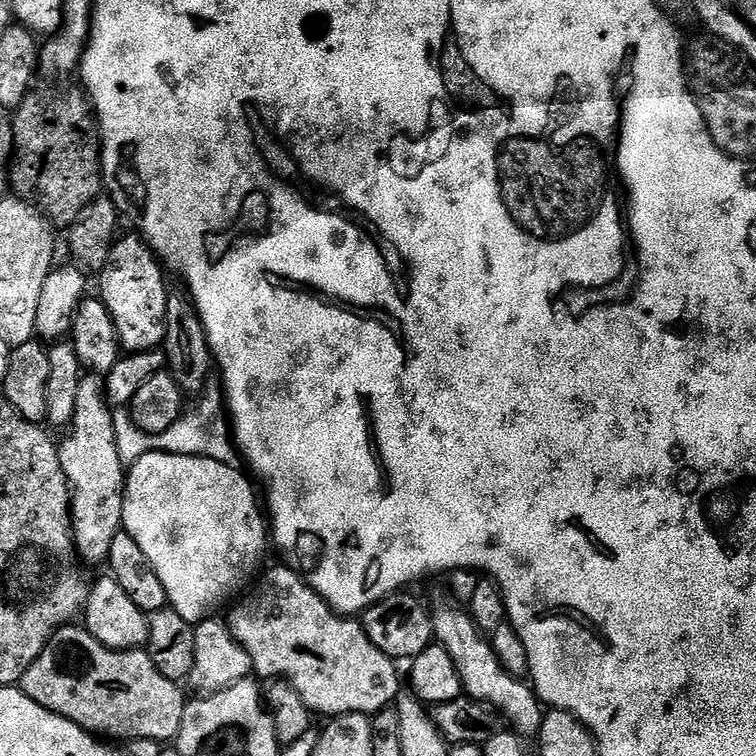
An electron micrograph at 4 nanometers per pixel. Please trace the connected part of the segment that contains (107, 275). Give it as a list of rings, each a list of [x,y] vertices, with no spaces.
[[[122,235],[109,250],[109,258],[98,273],[99,299],[103,301],[116,327],[119,346],[125,353],[151,352],[164,343],[168,317],[169,285],[164,285],[165,269],[139,235]]]

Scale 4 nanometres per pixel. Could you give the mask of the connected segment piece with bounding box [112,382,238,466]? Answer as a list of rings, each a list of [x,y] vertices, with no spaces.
[[[205,383],[204,391],[199,397],[196,408],[189,407],[181,415],[174,426],[165,432],[155,434],[144,432],[134,421],[131,411],[113,411],[114,438],[118,446],[118,454],[125,465],[131,466],[135,460],[142,458],[147,452],[169,452],[179,456],[205,456],[214,458],[214,462],[235,465],[238,460],[238,449],[234,443],[233,433],[230,431],[230,420],[226,415],[226,397],[219,383]]]

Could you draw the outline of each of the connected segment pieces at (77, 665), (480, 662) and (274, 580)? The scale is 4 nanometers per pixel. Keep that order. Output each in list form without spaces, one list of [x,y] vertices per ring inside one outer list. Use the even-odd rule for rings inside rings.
[[[83,626],[59,628],[42,650],[42,654],[38,654],[30,670],[26,670],[22,681],[22,691],[31,700],[38,702],[38,706],[56,712],[97,738],[107,738],[112,742],[120,742],[116,740],[127,742],[134,738],[154,738],[161,742],[175,741],[184,713],[180,688],[179,683],[158,674],[147,651],[131,648],[129,652],[115,652],[112,648],[102,646],[102,642],[98,642],[98,638],[91,636]]]
[[[447,603],[431,609],[432,635],[435,643],[444,648],[446,654],[450,654],[450,659],[454,661],[461,689],[475,700],[483,700],[485,704],[491,704],[521,736],[535,737],[544,720],[544,712],[542,701],[536,695],[531,683],[511,676],[499,662],[498,656],[492,649],[491,639],[476,627],[467,611],[455,603]]]
[[[281,566],[270,569],[233,606],[232,613],[226,616],[226,623],[230,634],[250,656],[252,672],[257,677],[287,680],[290,686],[294,686],[294,690],[298,690],[308,711],[317,717],[362,714],[371,718],[389,707],[402,691],[400,676],[396,673],[397,661],[382,654],[382,650],[378,650],[378,646],[366,638],[366,630],[359,619],[337,614],[293,568]]]

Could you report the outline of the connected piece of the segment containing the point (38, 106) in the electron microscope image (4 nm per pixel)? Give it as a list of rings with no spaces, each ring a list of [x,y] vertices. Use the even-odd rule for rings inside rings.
[[[29,91],[12,116],[12,155],[8,178],[11,191],[25,202],[35,202],[39,211],[56,226],[72,224],[82,214],[84,208],[101,195],[102,173],[98,125],[94,109],[83,91]]]

